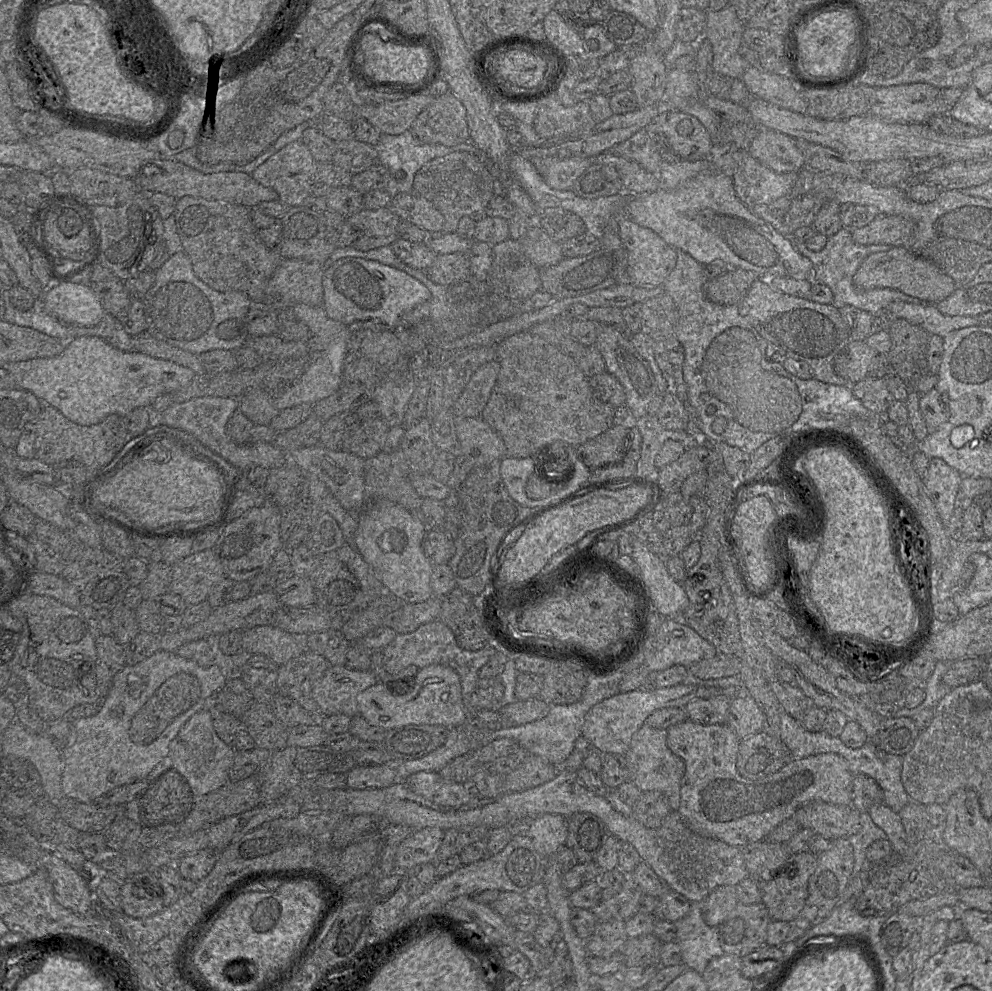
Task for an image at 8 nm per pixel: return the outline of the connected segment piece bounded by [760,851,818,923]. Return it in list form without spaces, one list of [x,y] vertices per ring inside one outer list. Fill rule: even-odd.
[[[810,851],[793,854],[777,873],[777,878],[761,885],[761,902],[772,921],[793,923],[799,917],[808,896],[809,879],[817,866],[817,856]],[[792,866],[789,873],[782,872]]]

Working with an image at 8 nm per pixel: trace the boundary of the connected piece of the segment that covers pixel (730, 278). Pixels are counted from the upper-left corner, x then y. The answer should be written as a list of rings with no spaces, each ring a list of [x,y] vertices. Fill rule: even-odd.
[[[730,268],[704,285],[706,297],[720,305],[737,305],[760,276],[752,271]]]

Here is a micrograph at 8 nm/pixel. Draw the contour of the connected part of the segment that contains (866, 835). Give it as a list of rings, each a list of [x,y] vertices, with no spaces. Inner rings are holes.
[[[867,812],[859,814],[860,830],[847,840],[853,848],[854,868],[852,877],[862,874],[868,867],[866,850],[875,841],[886,839],[885,832],[879,828]]]

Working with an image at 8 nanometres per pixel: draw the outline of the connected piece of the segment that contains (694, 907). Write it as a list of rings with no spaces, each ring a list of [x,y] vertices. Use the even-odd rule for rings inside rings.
[[[691,902],[686,916],[674,922],[676,943],[681,949],[682,963],[689,970],[704,972],[714,958],[724,952],[720,946],[716,928],[708,926],[702,918],[701,902]]]

